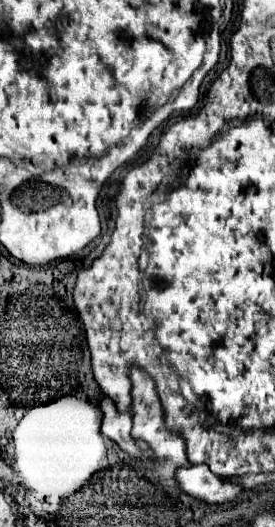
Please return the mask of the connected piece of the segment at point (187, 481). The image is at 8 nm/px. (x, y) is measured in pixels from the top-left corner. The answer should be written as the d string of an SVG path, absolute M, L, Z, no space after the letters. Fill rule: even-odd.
M192 465L176 471L176 479L188 495L202 499L210 505L232 501L242 489L232 483L222 483L206 465Z

